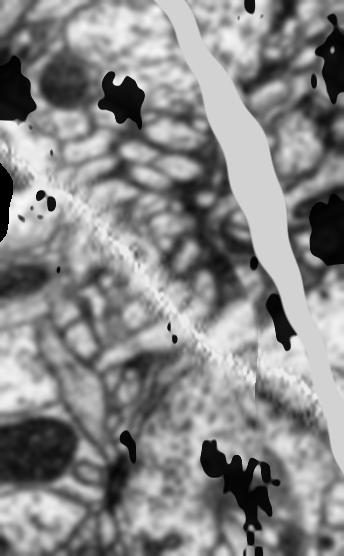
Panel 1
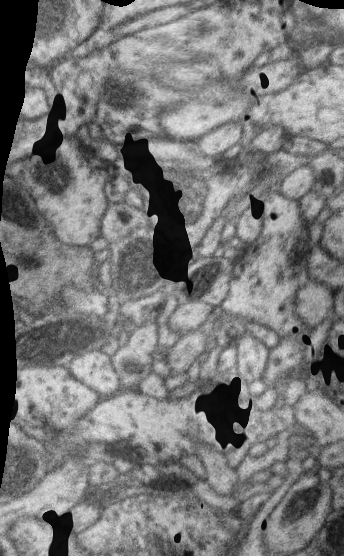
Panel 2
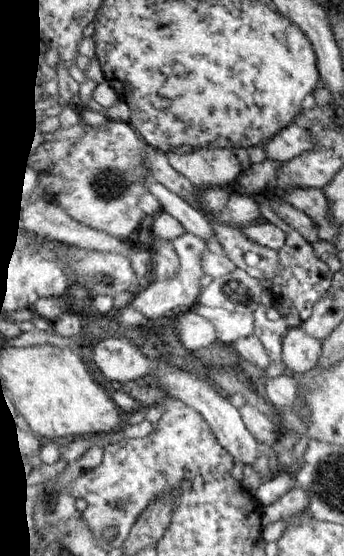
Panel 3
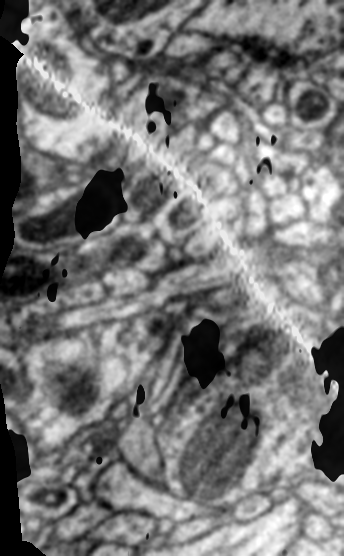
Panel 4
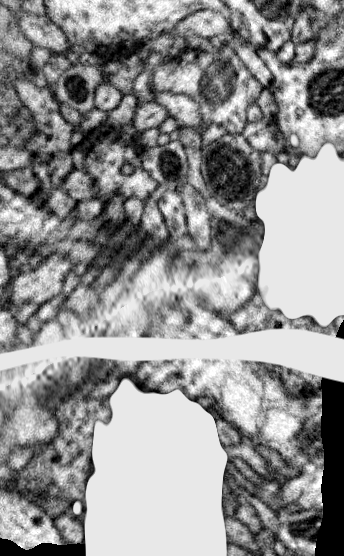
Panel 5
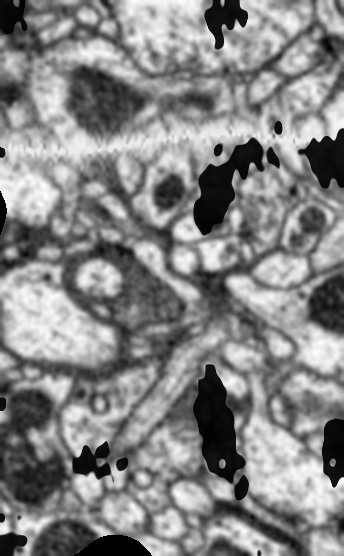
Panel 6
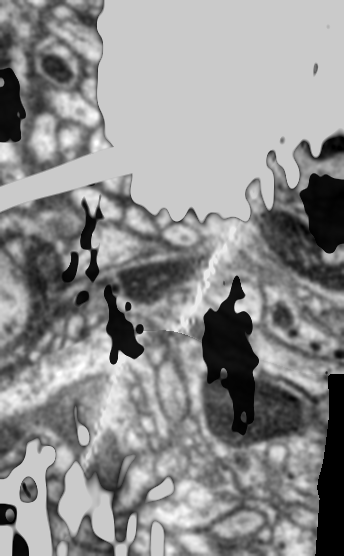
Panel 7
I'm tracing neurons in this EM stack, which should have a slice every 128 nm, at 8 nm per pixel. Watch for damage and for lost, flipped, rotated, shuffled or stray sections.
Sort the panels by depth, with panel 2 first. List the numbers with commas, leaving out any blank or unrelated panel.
2, 5, 4, 7, 1, 3, 6

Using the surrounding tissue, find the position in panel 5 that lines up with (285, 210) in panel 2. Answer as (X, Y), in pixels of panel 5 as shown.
(107, 113)

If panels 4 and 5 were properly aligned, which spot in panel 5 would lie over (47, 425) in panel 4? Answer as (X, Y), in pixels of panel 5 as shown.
(301, 464)

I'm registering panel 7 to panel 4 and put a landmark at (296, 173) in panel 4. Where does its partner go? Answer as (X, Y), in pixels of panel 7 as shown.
(65, 137)

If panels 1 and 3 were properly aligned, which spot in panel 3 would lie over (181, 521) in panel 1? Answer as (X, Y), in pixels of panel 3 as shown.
(191, 543)

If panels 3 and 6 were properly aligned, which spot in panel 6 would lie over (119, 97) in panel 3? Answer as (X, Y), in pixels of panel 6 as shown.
(118, 15)

